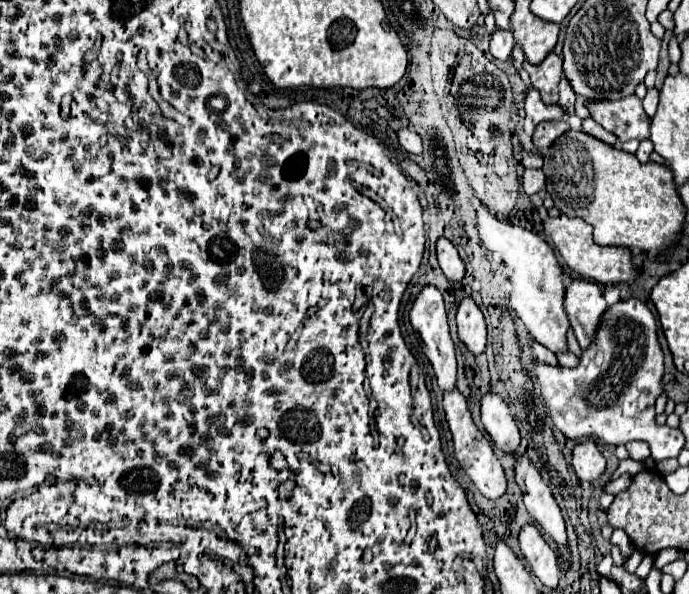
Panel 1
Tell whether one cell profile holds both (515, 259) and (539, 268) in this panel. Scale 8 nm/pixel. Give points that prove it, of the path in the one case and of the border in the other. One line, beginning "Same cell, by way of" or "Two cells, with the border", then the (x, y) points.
Same cell, by way of (527, 264)

